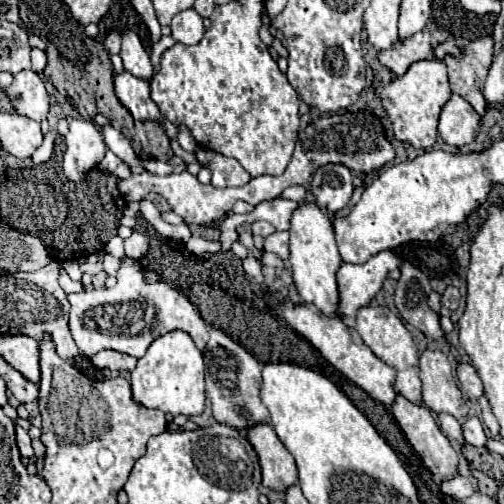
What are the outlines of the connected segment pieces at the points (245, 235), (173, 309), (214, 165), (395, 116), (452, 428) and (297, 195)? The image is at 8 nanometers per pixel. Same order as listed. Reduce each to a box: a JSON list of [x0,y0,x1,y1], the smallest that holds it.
[[239,231,261,259],[69,257,209,357],[195,147,251,187],[379,37,457,151],[439,413,465,447],[280,185,306,203]]

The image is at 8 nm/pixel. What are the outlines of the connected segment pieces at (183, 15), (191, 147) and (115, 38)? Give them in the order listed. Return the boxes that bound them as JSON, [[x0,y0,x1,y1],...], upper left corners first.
[[171,9,205,45],[177,125,197,153],[103,31,121,55]]

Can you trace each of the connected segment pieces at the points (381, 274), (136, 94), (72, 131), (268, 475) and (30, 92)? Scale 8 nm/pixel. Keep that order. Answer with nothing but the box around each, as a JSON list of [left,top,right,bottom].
[[337,249,401,317],[115,71,163,123],[63,117,107,181],[247,425,297,491],[7,71,49,121]]

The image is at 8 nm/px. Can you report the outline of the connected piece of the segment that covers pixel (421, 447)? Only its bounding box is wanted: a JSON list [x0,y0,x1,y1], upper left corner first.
[391,395,459,481]

